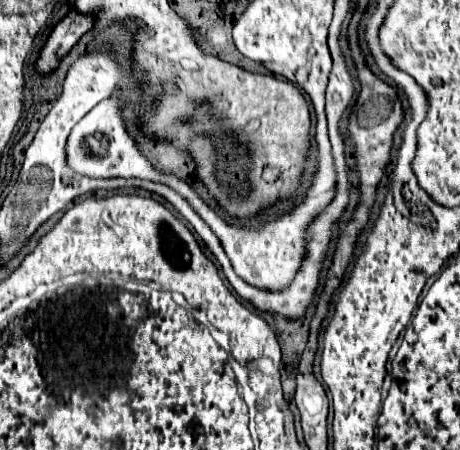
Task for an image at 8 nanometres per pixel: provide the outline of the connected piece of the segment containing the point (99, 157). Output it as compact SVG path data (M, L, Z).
M107 98L85 114L65 144L67 166L77 174L89 178L143 178L149 180L149 166L143 152L135 146L135 140L127 134L123 122L123 108L117 98Z

